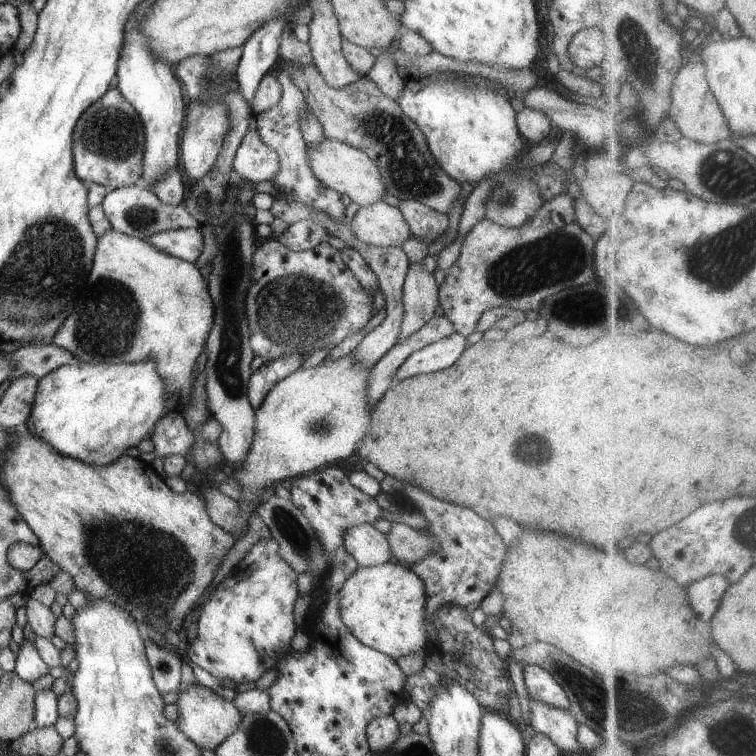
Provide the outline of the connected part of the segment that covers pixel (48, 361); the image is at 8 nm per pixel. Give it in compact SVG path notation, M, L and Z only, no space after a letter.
M54 343L21 348L9 354L9 359L13 364L10 380L24 375L34 375L41 379L61 366L78 361L71 352Z

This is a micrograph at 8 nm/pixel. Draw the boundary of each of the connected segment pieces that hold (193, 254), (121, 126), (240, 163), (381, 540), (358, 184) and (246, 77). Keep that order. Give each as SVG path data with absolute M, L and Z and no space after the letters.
M200 228L162 231L151 234L146 241L160 251L189 263L195 263L204 248Z
M116 86L92 103L74 127L73 167L76 176L86 184L102 184L108 191L140 183L143 171L145 136L136 109L124 100Z
M250 129L242 139L233 161L233 176L242 181L268 181L278 172L279 156L268 148L256 132Z
M359 524L346 529L344 544L359 567L373 567L394 560L387 536L374 525Z
M326 136L316 144L306 144L306 146L313 175L325 187L349 196L358 208L374 204L376 201L380 201L384 194L387 194L387 188L381 178L379 168L368 154L360 149Z
M284 17L270 19L253 35L250 35L250 38L243 44L244 48L242 48L242 56L235 72L235 79L240 94L243 95L249 105L255 97L262 77L277 64L277 60L280 58L280 37L282 30L287 25L289 25L289 21Z

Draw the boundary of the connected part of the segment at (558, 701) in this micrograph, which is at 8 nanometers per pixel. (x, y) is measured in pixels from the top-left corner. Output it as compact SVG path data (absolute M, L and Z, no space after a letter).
M526 665L523 675L531 700L569 712L571 702L552 674L538 665Z

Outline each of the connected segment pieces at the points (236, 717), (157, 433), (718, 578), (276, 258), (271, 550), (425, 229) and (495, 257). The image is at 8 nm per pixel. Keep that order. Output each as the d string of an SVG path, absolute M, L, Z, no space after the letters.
M191 684L185 689L178 688L179 717L176 721L180 730L196 744L206 750L216 750L241 723L243 714L234 706L232 701L225 701L217 697L212 690L200 685Z
M170 411L160 418L149 438L154 443L152 457L182 455L187 458L193 447L191 430L184 417L176 411Z
M710 575L688 586L695 611L711 623L723 605L724 597L731 587L729 578L724 575Z
M270 239L255 248L251 263L252 272L250 286L247 290L247 299L245 300L245 313L250 329L250 346L254 353L263 358L264 363L269 363L271 360L279 359L286 355L293 355L294 353L311 356L316 348L334 348L348 334L364 328L371 319L370 316L374 316L373 300L372 297L369 296L369 292L366 292L366 289L360 284L356 276L354 276L352 267L345 261L342 252L332 247L327 241L321 242L317 247L305 251L293 251L292 249L286 248L280 241Z
M261 539L236 566L235 570L217 586L198 620L198 636L192 644L183 644L184 656L196 666L221 680L228 678L237 684L255 682L263 673L275 668L286 653L292 651L291 640L298 626L294 622L294 603L298 598L297 572L282 558L279 544L274 539Z
M402 199L395 206L409 224L414 237L434 242L448 230L448 215L424 206L414 199Z
M560 195L544 202L538 212L524 224L508 228L481 219L469 234L466 234L456 262L446 270L446 276L439 285L439 305L446 318L454 325L456 333L467 337L475 328L479 318L494 307L506 307L522 312L540 312L544 300L564 289L571 289L596 278L594 245L592 237L580 226L575 213L575 198Z

